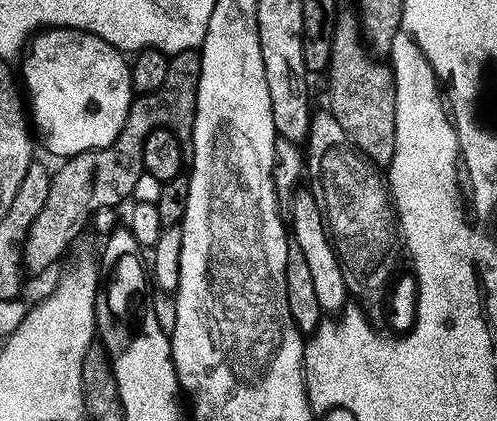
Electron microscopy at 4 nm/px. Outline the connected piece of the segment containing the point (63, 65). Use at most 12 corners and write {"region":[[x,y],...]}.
{"region":[[89,31],[32,36],[22,87],[50,154],[118,137],[125,52]]}

